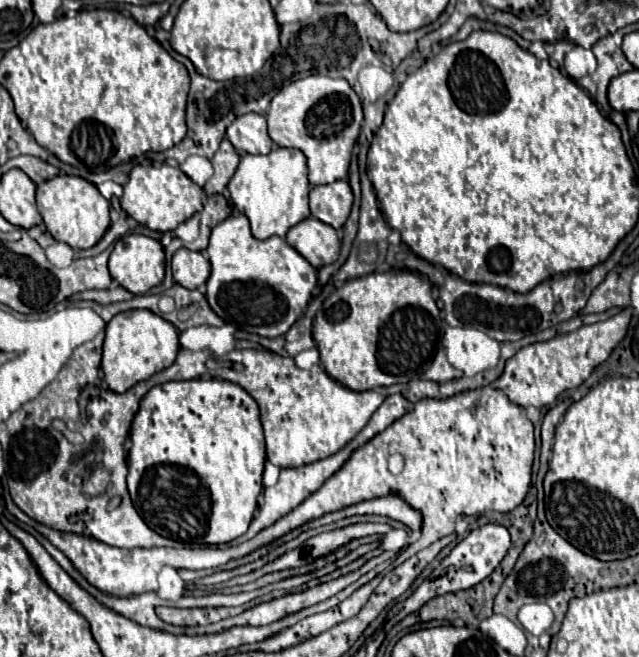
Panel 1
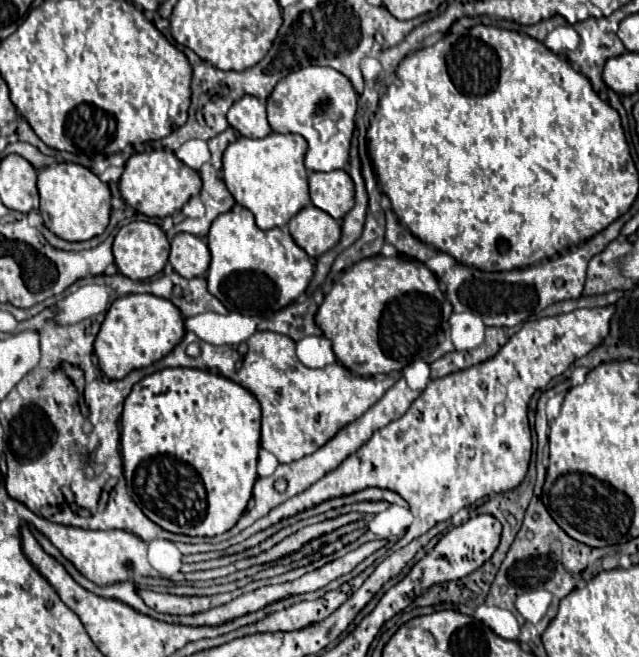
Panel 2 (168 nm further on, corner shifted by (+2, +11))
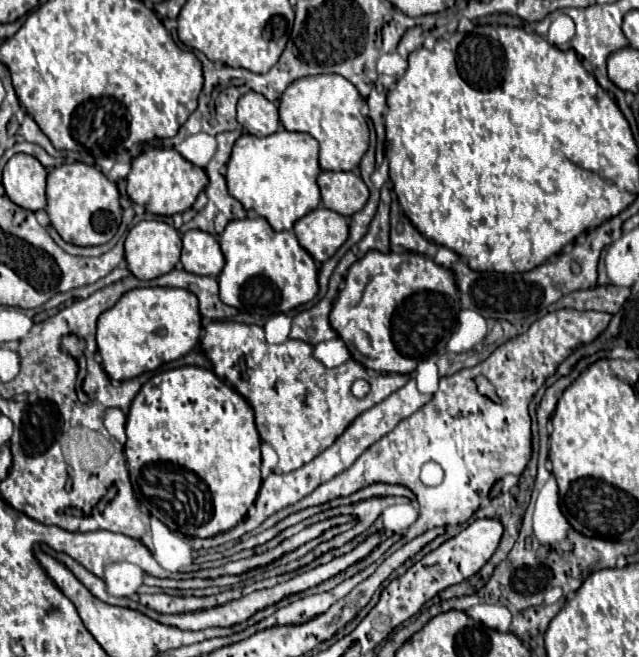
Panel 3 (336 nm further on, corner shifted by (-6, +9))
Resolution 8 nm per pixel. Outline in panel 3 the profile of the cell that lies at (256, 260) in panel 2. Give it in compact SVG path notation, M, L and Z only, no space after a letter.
M261 216L231 220L219 236L225 268L217 276L219 296L225 304L251 316L273 316L289 312L315 298L317 266L311 254L299 246L295 232L275 232Z

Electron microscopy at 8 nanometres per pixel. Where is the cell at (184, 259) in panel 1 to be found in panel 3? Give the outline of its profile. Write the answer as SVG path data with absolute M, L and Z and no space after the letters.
M189 230L183 234L181 264L191 274L217 276L223 270L223 254L215 236L201 230Z

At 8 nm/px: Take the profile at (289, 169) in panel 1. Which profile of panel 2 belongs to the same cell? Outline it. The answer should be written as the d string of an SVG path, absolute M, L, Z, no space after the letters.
M271 132L269 136L257 138L257 140L239 136L223 152L223 168L221 170L223 170L223 180L227 184L227 190L231 192L231 196L235 198L237 204L241 204L253 212L255 222L261 230L285 226L301 208L311 204L307 170L303 164L305 152L307 152L307 140L303 136L299 136L299 134L277 134L277 132Z

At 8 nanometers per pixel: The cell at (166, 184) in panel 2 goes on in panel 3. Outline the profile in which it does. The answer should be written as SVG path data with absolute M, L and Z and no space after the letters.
M155 148L133 160L127 176L127 196L151 214L173 216L189 210L207 182L205 170L185 162L185 158L181 158L181 154L177 154L173 148Z

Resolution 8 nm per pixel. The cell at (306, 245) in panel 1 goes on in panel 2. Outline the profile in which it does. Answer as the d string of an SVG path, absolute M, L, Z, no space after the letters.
M309 204L289 220L289 232L297 246L301 246L311 258L317 258L339 242L341 224L327 212Z

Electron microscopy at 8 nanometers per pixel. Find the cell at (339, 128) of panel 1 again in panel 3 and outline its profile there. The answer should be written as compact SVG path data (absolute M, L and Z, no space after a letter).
M315 74L295 80L279 98L279 120L289 132L307 132L319 144L321 170L355 170L369 146L369 126L361 114L361 94L339 74Z

